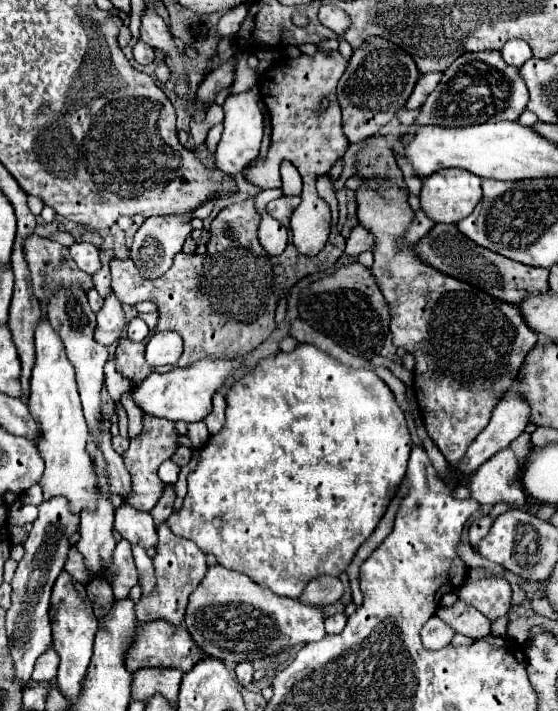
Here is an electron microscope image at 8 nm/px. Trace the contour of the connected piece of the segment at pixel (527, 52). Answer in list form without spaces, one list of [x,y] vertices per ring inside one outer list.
[[[508,40],[500,50],[506,64],[520,68],[528,58],[532,58],[532,50],[524,40]]]

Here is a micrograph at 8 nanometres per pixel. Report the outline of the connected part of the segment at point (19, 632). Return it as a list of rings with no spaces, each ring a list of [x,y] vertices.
[[[50,498],[38,506],[38,518],[34,520],[28,540],[24,542],[24,558],[18,562],[12,578],[12,606],[6,614],[10,654],[14,660],[14,680],[18,684],[26,684],[30,680],[36,658],[52,644],[50,590],[68,558],[68,538],[78,532],[78,526],[80,514],[70,510],[70,502],[66,498]]]

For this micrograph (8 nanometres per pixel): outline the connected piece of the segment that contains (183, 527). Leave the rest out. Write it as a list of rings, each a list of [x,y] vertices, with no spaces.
[[[300,344],[294,352],[280,352],[262,360],[252,374],[246,374],[240,382],[232,386],[232,390],[226,394],[226,402],[226,424],[216,436],[208,438],[204,448],[200,448],[200,462],[196,470],[188,476],[188,494],[184,498],[184,504],[168,518],[168,526],[174,534],[196,542],[204,554],[214,554],[224,568],[252,576],[260,586],[266,586],[280,596],[298,598],[312,578],[322,574],[340,576],[342,572],[346,572],[354,554],[374,532],[388,504],[396,496],[396,490],[406,474],[406,462],[412,448],[406,416],[388,384],[382,382],[382,378],[372,368],[356,370],[344,366],[312,344]]]

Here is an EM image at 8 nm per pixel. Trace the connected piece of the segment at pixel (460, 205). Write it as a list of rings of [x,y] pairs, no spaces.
[[[462,168],[438,170],[432,176],[422,180],[420,206],[430,220],[444,222],[444,224],[456,224],[458,220],[470,216],[474,206],[480,202],[480,198],[482,198],[480,182],[482,182],[482,178],[478,178],[476,174],[472,174],[468,170],[462,170]]]

